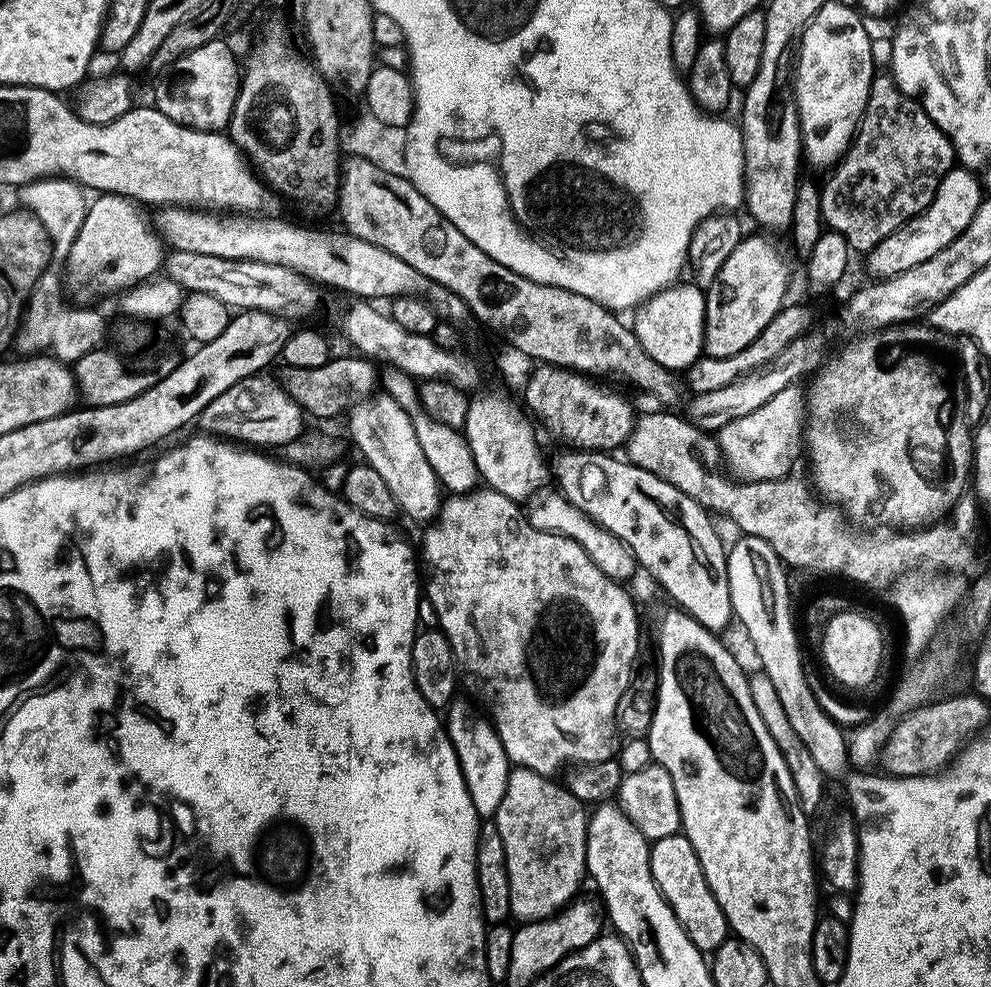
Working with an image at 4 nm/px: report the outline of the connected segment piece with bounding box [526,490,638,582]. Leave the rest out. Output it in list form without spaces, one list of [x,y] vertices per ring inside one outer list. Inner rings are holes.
[[[539,490],[527,498],[526,519],[529,524],[543,532],[557,532],[560,536],[578,542],[578,546],[582,546],[582,550],[586,550],[590,562],[594,562],[594,566],[598,566],[598,570],[602,570],[602,574],[606,574],[612,580],[625,582],[624,580],[630,579],[635,572],[638,572],[636,556],[625,546],[623,540],[610,534],[610,530],[606,530],[601,524],[596,524],[586,513],[570,504],[563,492],[546,491],[548,490]]]

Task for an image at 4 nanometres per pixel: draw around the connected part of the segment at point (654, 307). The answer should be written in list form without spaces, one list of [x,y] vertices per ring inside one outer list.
[[[677,283],[651,296],[639,305],[635,313],[634,331],[639,351],[667,370],[686,370],[704,352],[705,293],[695,283],[684,283]]]

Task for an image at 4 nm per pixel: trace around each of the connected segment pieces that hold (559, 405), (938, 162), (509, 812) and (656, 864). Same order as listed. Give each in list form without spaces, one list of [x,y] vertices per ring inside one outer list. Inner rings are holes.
[[[540,366],[524,388],[524,400],[530,411],[568,436],[577,436],[581,445],[596,450],[616,450],[625,443],[638,419],[638,412],[624,396],[599,388],[587,375],[564,367]]]
[[[895,91],[873,95],[864,110],[858,131],[852,138],[854,150],[848,150],[831,169],[828,181],[820,188],[820,218],[853,253],[867,254],[882,238],[894,234],[910,218],[914,218],[934,198],[940,179],[954,167],[955,148],[948,135],[928,116],[919,99],[901,95],[897,104]]]
[[[513,767],[508,773],[506,782],[506,794],[502,794],[502,806],[498,806],[494,823],[498,834],[502,834],[502,846],[506,846],[506,870],[510,878],[510,913],[517,916],[520,922],[539,922],[547,920],[549,916],[555,916],[577,895],[580,888],[580,879],[586,876],[586,846],[588,845],[588,818],[586,806],[563,783],[555,784],[555,779],[542,776],[529,768]]]
[[[677,834],[655,841],[651,850],[650,866],[654,882],[674,910],[678,922],[686,930],[690,942],[694,942],[694,946],[705,954],[715,953],[729,939],[730,929],[722,906],[718,906],[718,898],[714,898],[706,882],[706,874],[698,862],[694,846],[690,846],[685,836]]]

